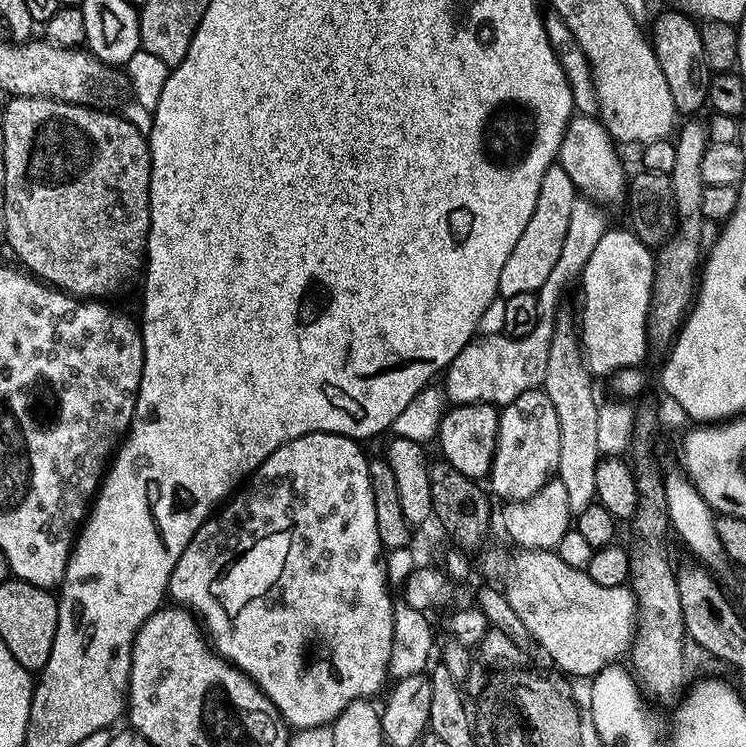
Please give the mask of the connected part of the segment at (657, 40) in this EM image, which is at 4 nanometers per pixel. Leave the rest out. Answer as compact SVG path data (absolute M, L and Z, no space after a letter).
M670 10L653 19L652 45L659 65L662 66L662 74L666 76L666 84L674 99L677 113L682 116L692 116L707 103L708 80L706 75L704 76L706 65L699 25L685 11L679 11Z

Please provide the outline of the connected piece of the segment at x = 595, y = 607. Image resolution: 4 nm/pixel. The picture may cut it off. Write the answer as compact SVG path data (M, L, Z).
M516 550L513 556L510 556L510 563L506 568L506 581L508 585L503 585L502 591L509 600L510 606L513 607L514 613L518 614L518 618L522 620L526 630L529 631L533 641L540 643L540 648L561 668L564 672L569 672L572 676L588 676L587 678L595 678L598 673L606 667L615 665L619 656L622 658L629 655L633 641L637 635L637 601L631 587L625 586L598 586L598 582L594 582L594 578L588 576L587 571L567 565L555 551L552 550Z

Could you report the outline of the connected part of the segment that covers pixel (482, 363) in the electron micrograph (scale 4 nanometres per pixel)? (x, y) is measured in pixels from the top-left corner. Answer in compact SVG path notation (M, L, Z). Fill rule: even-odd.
M578 196L570 212L570 227L566 230L566 242L562 242L562 255L546 282L540 287L540 321L530 334L517 340L513 336L481 335L457 354L448 365L442 376L442 387L445 397L453 405L492 404L503 406L514 402L518 394L526 394L526 390L540 388L546 378L546 362L550 358L550 342L556 329L556 317L561 311L560 295L574 284L583 272L586 262L590 262L590 254L594 254L594 246L598 246L598 238L609 231L610 223L604 211L595 201Z

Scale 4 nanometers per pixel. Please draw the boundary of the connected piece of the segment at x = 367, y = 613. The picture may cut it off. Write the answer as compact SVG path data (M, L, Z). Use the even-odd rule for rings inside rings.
M315 432L294 442L286 442L270 458L266 458L248 477L246 483L194 534L194 538L182 550L178 566L168 579L168 596L173 605L188 609L195 614L212 647L240 671L251 676L280 711L284 723L296 730L322 728L331 725L352 700L376 698L385 691L390 675L391 646L394 638L394 596L388 593L390 583L385 568L385 549L378 538L378 518L374 518L374 490L368 469L369 457L359 443L350 436L333 432Z

